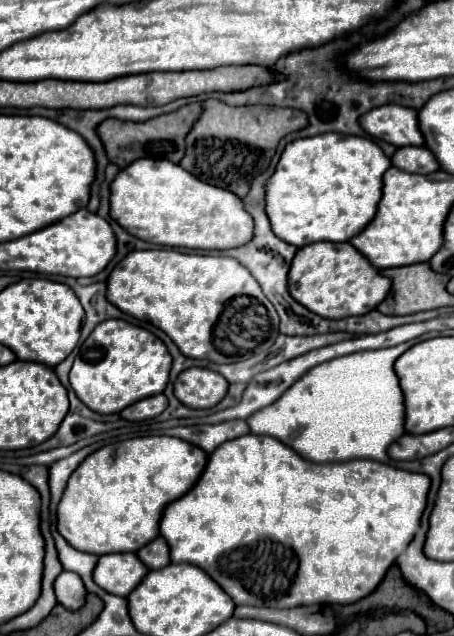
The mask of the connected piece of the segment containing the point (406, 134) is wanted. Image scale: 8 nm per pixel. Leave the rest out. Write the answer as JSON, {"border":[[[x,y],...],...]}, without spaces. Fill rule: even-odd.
{"border":[[[380,106],[360,116],[360,126],[372,138],[400,146],[424,144],[418,128],[418,112],[400,106]]]}

